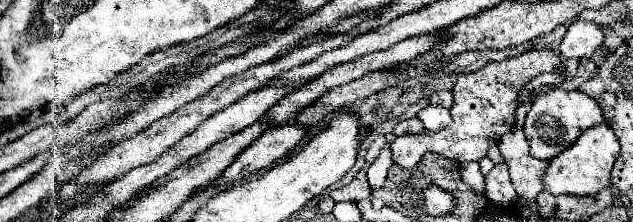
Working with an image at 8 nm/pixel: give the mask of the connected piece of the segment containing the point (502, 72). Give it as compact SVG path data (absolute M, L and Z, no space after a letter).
M530 49L522 55L514 55L502 61L486 63L484 67L460 75L454 93L454 103L450 107L452 113L452 125L432 133L432 131L420 131L416 135L402 135L396 137L390 145L392 161L400 165L402 169L410 169L422 161L426 153L438 153L442 157L454 159L454 161L480 161L486 157L488 149L500 141L504 133L508 133L514 127L514 113L518 109L518 95L524 89L530 79L544 71L554 71L560 65L560 55L556 55L550 49Z

